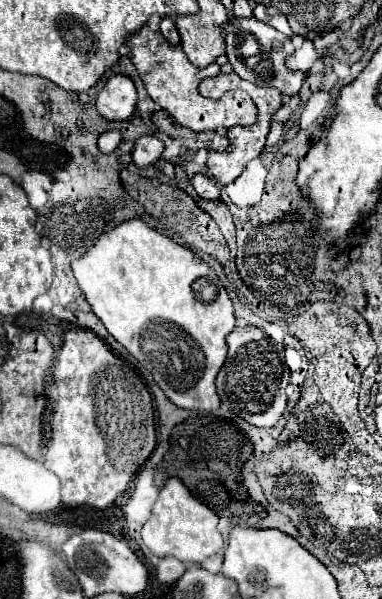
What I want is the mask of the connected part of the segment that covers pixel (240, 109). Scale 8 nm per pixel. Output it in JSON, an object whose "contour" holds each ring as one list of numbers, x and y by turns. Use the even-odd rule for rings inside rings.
{"contour":[[148,26,140,28,134,36,130,36,126,44,132,48,132,62,140,72,140,78,148,90,148,96,160,108,164,108,176,124,190,128,194,132,204,132,204,130,228,130,232,126,248,126,258,122,258,110,250,100,250,96,246,96,246,92,242,90,230,90,220,100,204,98,200,94,198,90,200,82,204,78,216,78,220,74,218,64,210,64,206,70,194,68,194,64,190,64,190,60,186,58,180,46,170,48,164,36,160,34,160,30,152,30]]}

